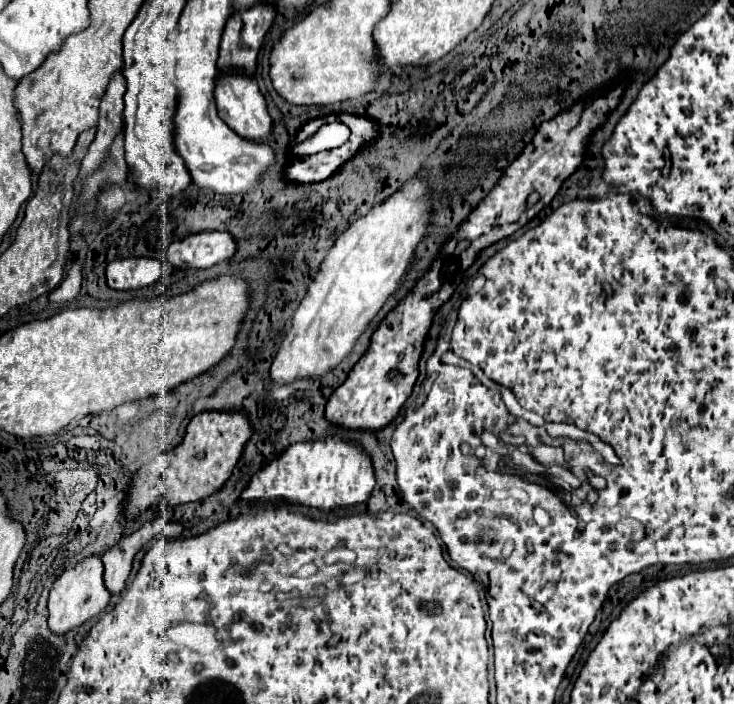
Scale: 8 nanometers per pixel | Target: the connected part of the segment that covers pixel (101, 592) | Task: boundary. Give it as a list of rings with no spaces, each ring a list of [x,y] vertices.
[[[90,556],[90,558],[82,560],[78,566],[64,570],[56,578],[56,582],[54,582],[52,590],[50,590],[50,600],[48,600],[48,612],[50,612],[48,626],[50,626],[50,630],[54,634],[64,636],[72,628],[82,626],[84,622],[92,620],[94,616],[102,614],[108,608],[110,594],[108,594],[108,590],[104,586],[102,574],[104,574],[102,560],[98,556]]]

